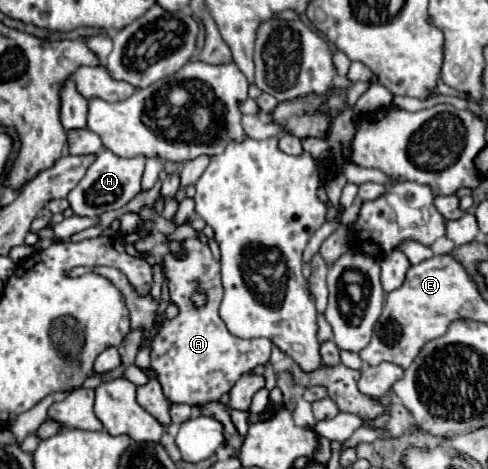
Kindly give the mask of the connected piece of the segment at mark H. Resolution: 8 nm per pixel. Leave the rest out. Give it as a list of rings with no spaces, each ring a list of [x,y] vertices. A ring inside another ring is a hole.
[[[104,149],[96,155],[96,161],[88,167],[86,175],[80,179],[80,183],[70,191],[68,203],[76,215],[102,215],[104,211],[118,211],[122,205],[126,205],[138,191],[140,191],[140,179],[144,171],[146,159],[142,157],[118,157],[112,151]]]

